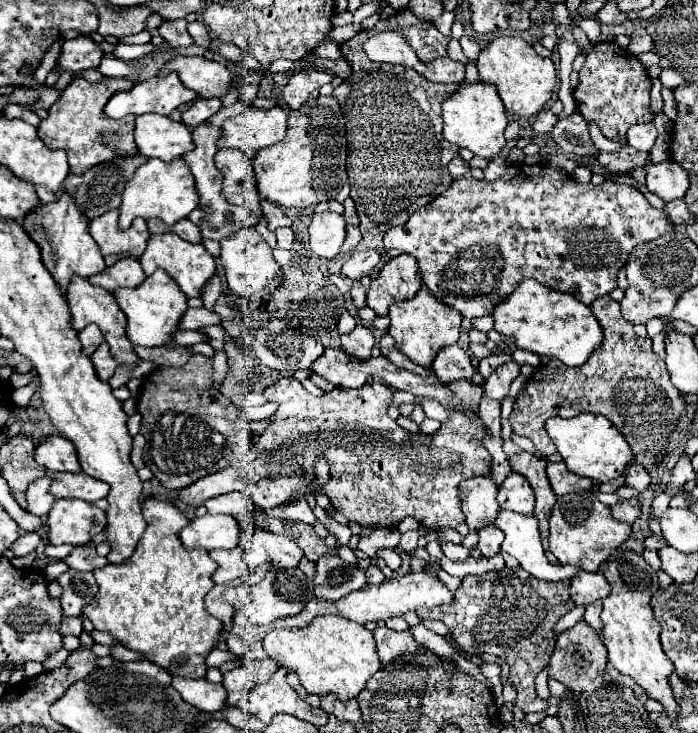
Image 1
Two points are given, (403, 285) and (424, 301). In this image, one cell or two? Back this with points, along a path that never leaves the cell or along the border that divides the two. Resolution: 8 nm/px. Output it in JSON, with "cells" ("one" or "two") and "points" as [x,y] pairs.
{"cells":"two","points":[[389,315],[389,307],[392,304],[410,300],[423,285]]}

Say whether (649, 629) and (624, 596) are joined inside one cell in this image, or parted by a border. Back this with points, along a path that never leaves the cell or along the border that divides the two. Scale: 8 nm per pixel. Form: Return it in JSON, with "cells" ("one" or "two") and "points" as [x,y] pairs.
{"cells":"one","points":[[633,615]]}

